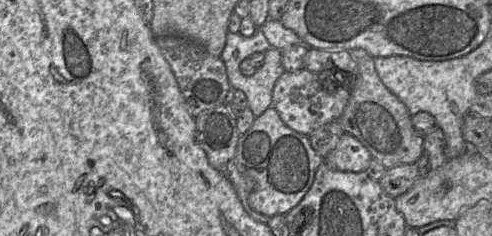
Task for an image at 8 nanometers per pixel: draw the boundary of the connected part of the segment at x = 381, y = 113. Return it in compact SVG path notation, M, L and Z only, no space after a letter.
M364 49L349 52L357 62L359 74L343 113L335 121L338 121L346 133L357 138L386 170L418 163L424 153L424 136L414 129L412 115L405 104L380 80L374 67L374 58Z

